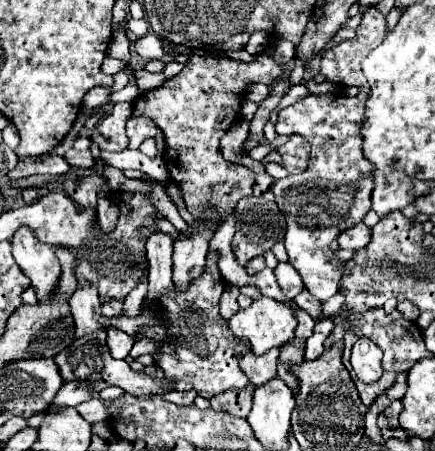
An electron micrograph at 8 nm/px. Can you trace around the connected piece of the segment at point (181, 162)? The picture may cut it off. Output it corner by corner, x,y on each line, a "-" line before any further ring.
264,52
248,64
226,56
216,58
192,54
180,74
166,80
160,88
138,96
134,102
134,114
154,120
154,124
164,132
168,146
164,160
170,178
182,188
184,202
194,218
204,218
204,208
214,206
220,212
220,220
224,220
236,208
240,198
252,194
254,174
244,166
226,162
220,156
218,142
234,122
242,120
240,108
246,88
252,82
272,84
282,74
284,68

